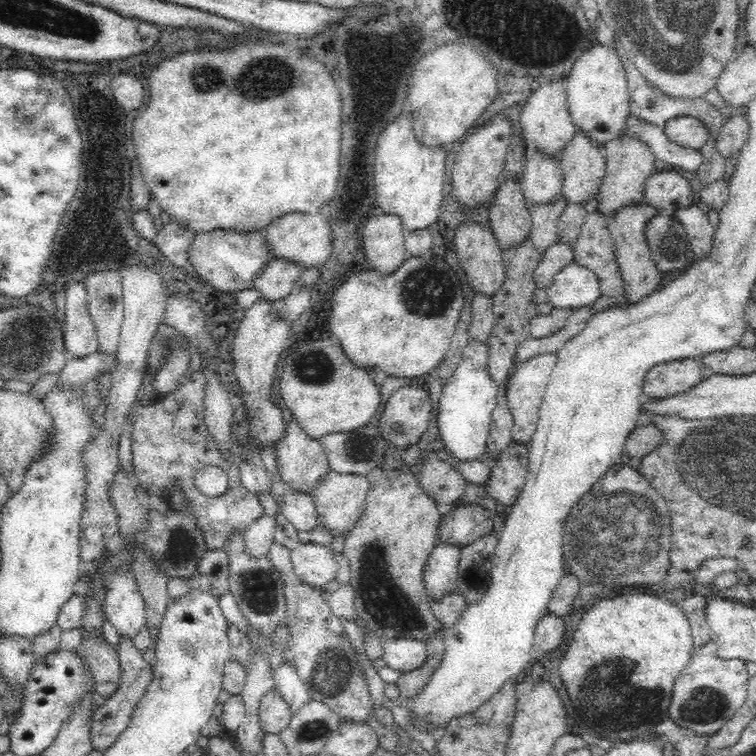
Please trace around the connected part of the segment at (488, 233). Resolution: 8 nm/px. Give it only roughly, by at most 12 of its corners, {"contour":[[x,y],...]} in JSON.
{"contour":[[465,219],[458,261],[474,290],[493,296],[505,281],[503,250],[490,226]]}

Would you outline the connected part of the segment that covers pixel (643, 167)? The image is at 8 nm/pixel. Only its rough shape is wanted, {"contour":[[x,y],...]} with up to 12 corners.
{"contour":[[632,135],[602,145],[606,175],[598,212],[642,202],[657,173],[649,146]]}

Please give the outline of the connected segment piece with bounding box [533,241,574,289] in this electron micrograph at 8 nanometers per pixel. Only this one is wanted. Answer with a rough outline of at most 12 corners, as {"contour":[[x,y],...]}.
{"contour":[[554,242],[534,270],[536,288],[547,289],[553,276],[574,261],[568,242]]}

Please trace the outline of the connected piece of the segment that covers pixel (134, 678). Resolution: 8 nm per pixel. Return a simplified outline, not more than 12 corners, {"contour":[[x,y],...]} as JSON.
{"contour":[[120,636],[121,677],[96,710],[90,740],[118,740],[154,678],[143,650]]}

